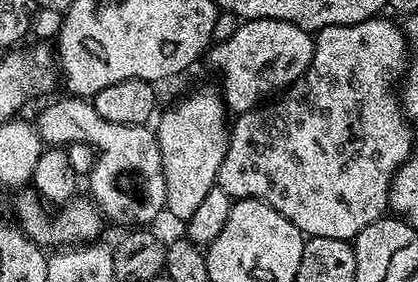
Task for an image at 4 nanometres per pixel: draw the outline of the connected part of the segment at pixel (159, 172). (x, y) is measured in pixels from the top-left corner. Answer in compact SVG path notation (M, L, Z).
M62 95L62 100L49 104L35 119L36 132L42 141L49 146L68 146L75 142L83 142L93 147L95 153L93 168L89 171L88 195L91 197L102 217L113 224L129 224L125 226L149 226L157 215L165 212L167 198L167 182L163 178L163 160L159 154L157 134L152 127L119 126L115 122L107 122L107 118L99 118L99 110L88 99L80 96Z

